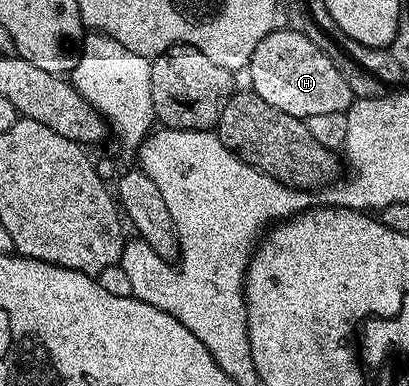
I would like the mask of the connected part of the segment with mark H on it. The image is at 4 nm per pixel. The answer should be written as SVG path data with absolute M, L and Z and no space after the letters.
M277 29L262 37L248 62L247 75L252 82L250 90L262 97L266 105L274 105L274 109L282 109L282 113L305 121L318 113L345 113L354 102L350 85L346 85L342 73L334 69L330 57L299 29Z

